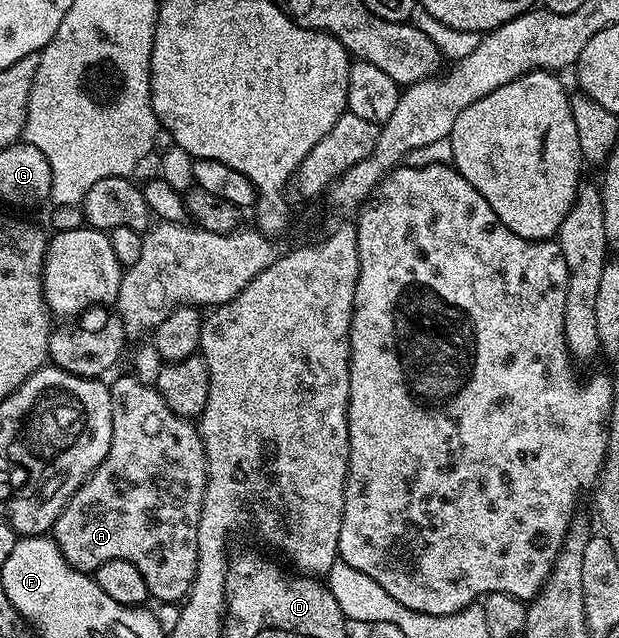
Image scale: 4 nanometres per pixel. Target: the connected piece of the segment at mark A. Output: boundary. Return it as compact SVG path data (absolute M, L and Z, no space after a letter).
M135 375L117 377L109 385L111 395L111 447L99 463L99 467L71 495L71 499L63 507L59 519L51 530L51 536L57 542L59 551L65 556L65 561L81 573L92 574L103 563L111 559L127 559L127 563L135 563L139 574L143 575L146 591L157 603L181 603L189 595L189 589L197 574L197 528L201 518L201 504L205 494L205 444L201 442L198 426L190 418L181 417L163 399L163 395L152 384L140 381Z

